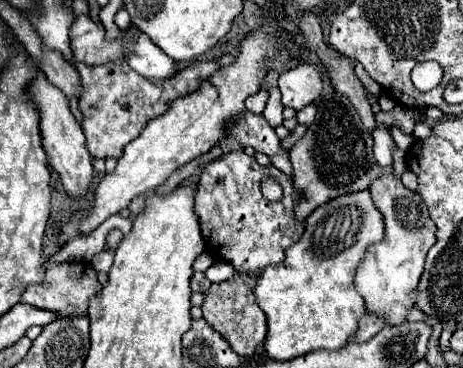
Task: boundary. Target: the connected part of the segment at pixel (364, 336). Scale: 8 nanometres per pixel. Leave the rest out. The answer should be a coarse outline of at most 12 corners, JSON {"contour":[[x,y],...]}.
{"contour":[[376,315],[360,317],[356,337],[350,341],[364,343],[372,339],[384,325]]}

